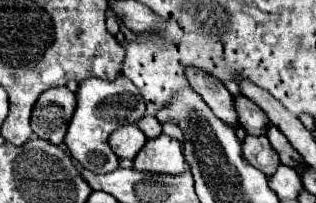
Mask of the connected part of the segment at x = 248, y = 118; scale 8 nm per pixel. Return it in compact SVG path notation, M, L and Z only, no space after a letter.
M239 95L239 97L233 97L233 105L235 105L241 127L247 133L251 133L251 135L265 135L267 133L267 127L271 125L271 121L253 101L249 101L245 95Z

